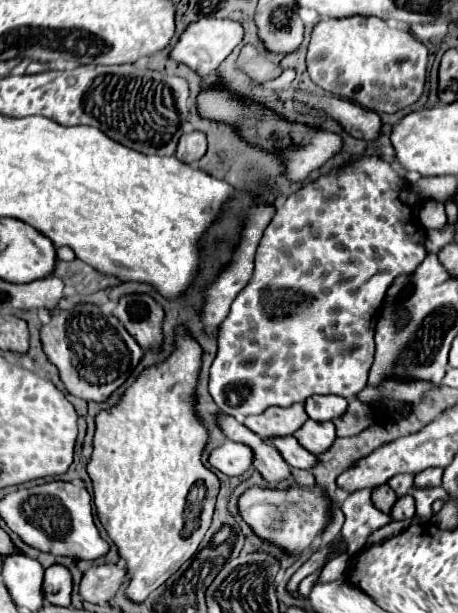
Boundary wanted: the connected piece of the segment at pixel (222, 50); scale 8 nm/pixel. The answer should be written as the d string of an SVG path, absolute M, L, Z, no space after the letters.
M207 17L207 19L199 19L195 23L189 23L185 27L185 31L179 35L179 41L177 45L171 49L169 57L173 61L179 61L179 63L185 63L187 67L191 67L193 71L197 71L203 81L209 85L215 81L215 69L219 67L219 63L231 53L231 49L235 45L239 45L243 39L243 27L231 19L213 19L213 17Z

